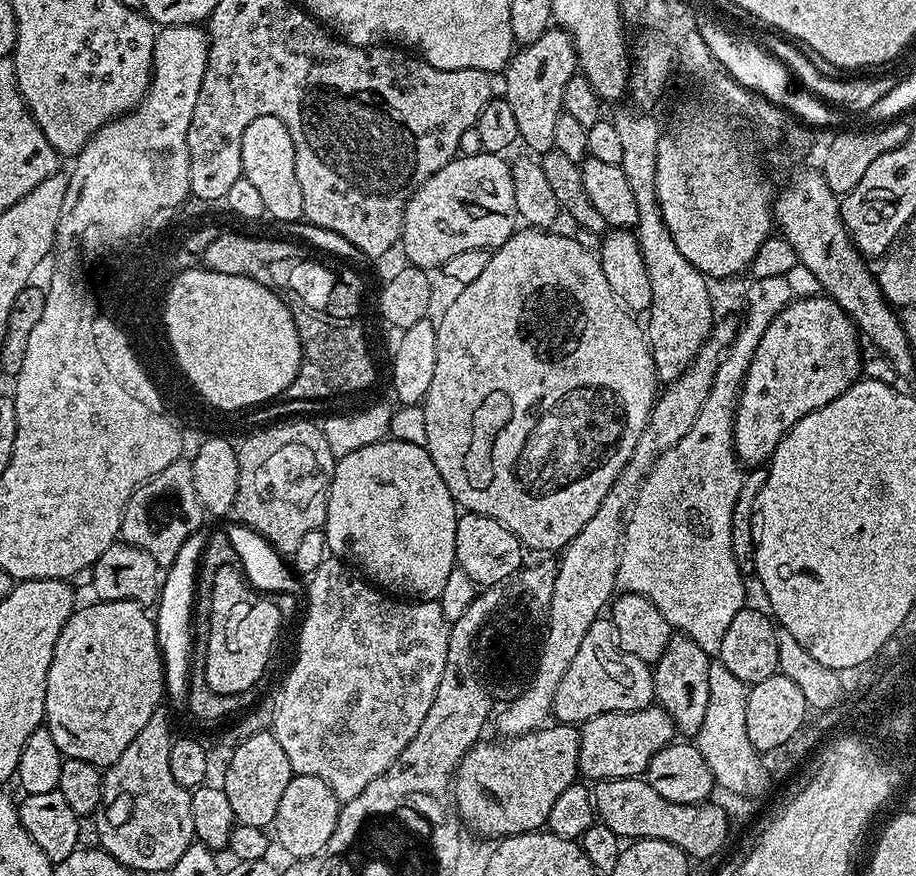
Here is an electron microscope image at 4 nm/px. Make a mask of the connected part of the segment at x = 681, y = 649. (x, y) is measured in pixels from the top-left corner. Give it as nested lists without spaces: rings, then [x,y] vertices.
[[[683,634],[673,635],[672,640],[668,643],[666,650],[662,654],[662,658],[654,665],[652,681],[656,687],[656,700],[659,707],[668,711],[673,722],[676,723],[677,733],[683,734],[685,732],[688,735],[685,737],[695,737],[706,718],[706,706],[710,706],[711,665],[712,660],[706,654],[706,650],[702,650],[702,646],[698,646],[698,642],[694,642],[689,636]]]

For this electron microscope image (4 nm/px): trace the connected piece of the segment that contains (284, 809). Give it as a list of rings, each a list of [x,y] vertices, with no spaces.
[[[293,775],[290,786],[286,786],[286,791],[282,793],[282,802],[278,802],[274,825],[275,843],[277,840],[292,858],[318,854],[326,842],[330,842],[330,834],[334,834],[341,807],[341,801],[337,800],[334,790],[330,790],[322,778]]]

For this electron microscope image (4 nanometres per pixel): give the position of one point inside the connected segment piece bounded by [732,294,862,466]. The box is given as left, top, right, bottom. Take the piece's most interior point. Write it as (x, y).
(810, 354)

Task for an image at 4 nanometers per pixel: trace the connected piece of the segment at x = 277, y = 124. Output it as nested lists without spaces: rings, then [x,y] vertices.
[[[263,116],[254,118],[254,122],[246,126],[246,134],[242,134],[242,166],[243,179],[249,180],[258,189],[262,206],[269,217],[273,216],[284,224],[292,224],[303,217],[302,186],[296,173],[294,142],[290,138],[290,130],[286,130],[281,120]]]

